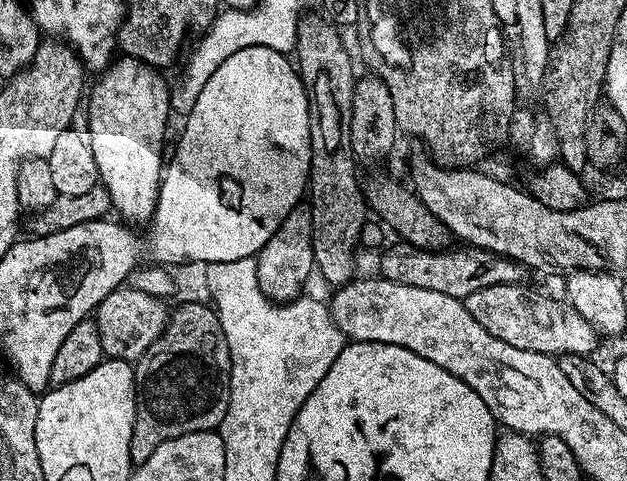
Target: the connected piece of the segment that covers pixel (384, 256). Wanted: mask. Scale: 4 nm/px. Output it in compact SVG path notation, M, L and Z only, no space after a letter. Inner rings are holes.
M397 240L394 246L387 246L380 251L379 274L395 284L427 288L427 292L443 292L443 296L463 300L471 296L471 292L479 292L479 288L491 288L491 284L521 284L526 281L527 270L520 262L514 262L511 258L504 258L501 254L478 246L461 244L458 245L458 250L424 250L422 246L412 246L404 240Z

